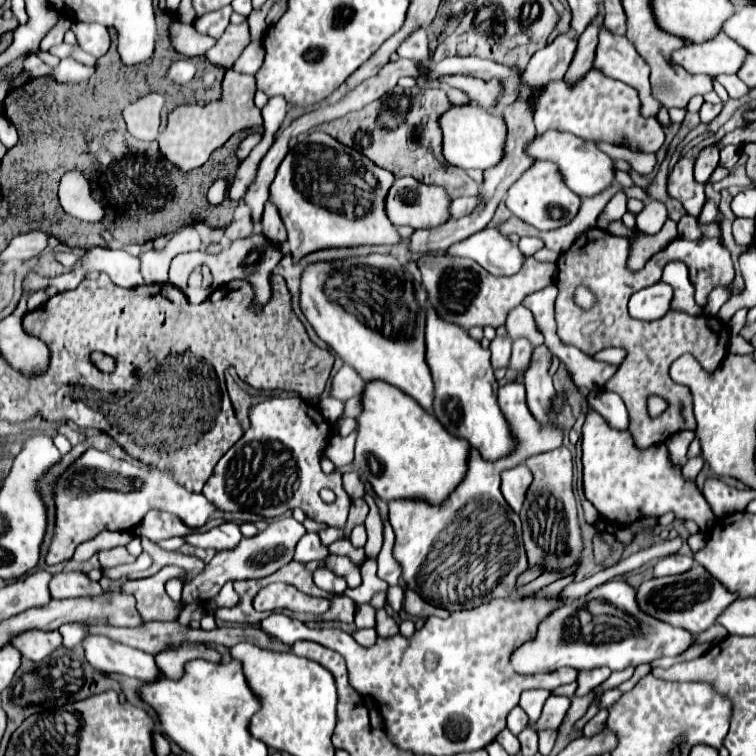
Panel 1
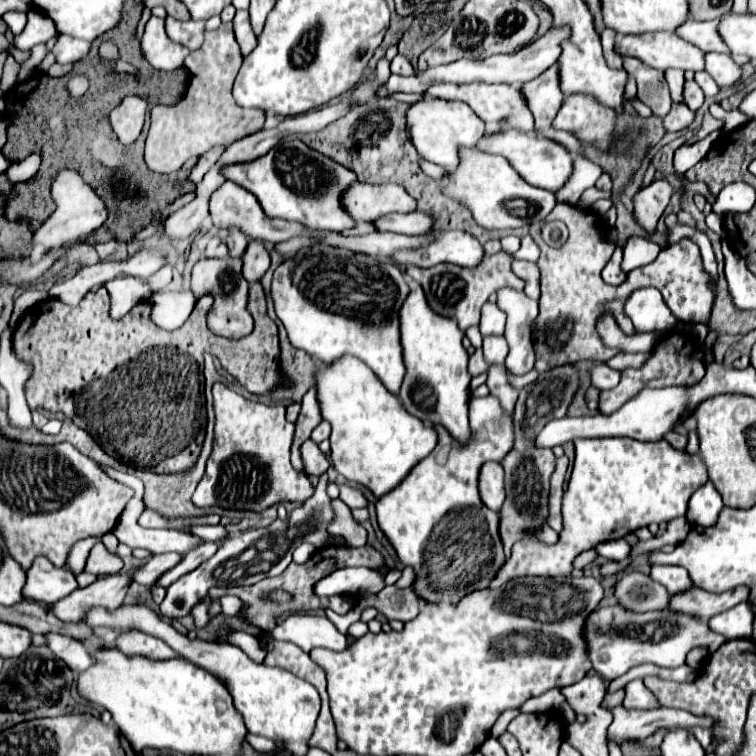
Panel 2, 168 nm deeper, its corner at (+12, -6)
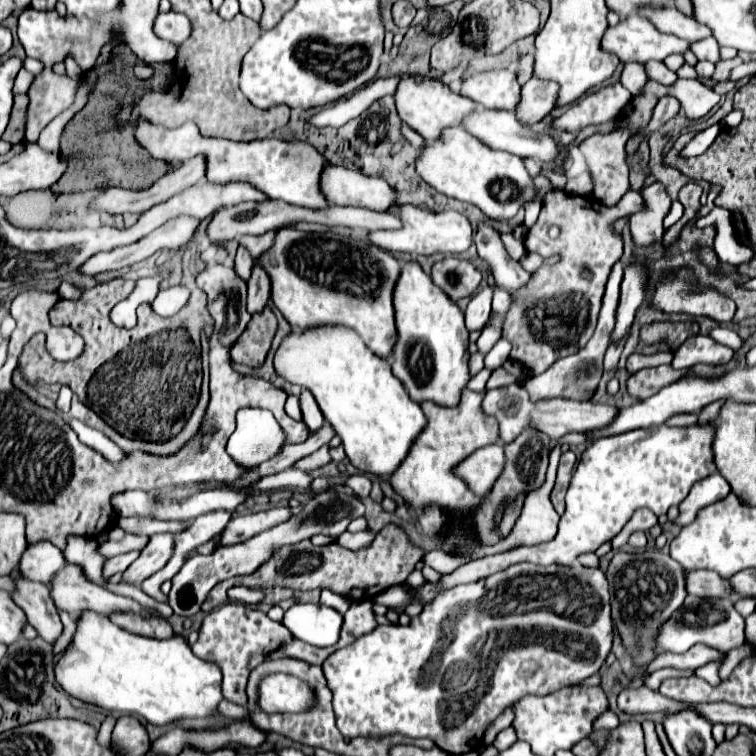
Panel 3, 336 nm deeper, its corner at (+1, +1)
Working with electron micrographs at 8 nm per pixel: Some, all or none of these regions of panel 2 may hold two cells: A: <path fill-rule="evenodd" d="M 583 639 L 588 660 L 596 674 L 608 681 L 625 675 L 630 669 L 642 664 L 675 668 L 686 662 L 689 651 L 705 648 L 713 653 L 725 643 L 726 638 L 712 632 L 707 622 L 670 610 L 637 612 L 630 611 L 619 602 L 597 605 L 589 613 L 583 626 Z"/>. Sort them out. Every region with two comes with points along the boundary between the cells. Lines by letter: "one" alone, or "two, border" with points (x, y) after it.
A: one

